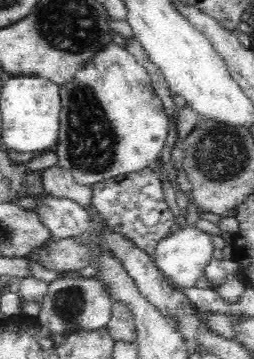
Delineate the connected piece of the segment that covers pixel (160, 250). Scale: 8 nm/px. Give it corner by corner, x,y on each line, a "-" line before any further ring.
186,226
179,231
170,233
165,239
162,239
154,249
154,265
161,271
166,281
173,289
179,291
189,289
195,286
197,279
202,276
205,265
213,259
213,240
211,234
202,231
196,226

